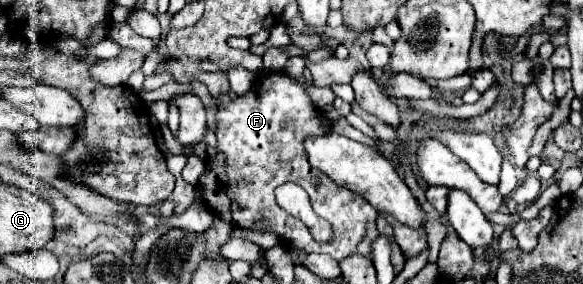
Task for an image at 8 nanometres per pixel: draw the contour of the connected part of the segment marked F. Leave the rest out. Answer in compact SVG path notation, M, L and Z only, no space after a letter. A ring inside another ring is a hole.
M261 74L249 92L217 110L217 154L207 160L199 180L199 190L207 206L219 218L241 228L249 228L255 218L263 218L267 230L279 234L285 246L329 254L335 260L349 254L369 256L371 242L377 238L377 210L363 196L337 186L307 160L303 140L307 136L321 136L323 120L325 116L311 104L295 80L281 74ZM287 180L303 186L313 210L333 224L335 236L327 246L317 244L309 228L275 202L275 188Z

